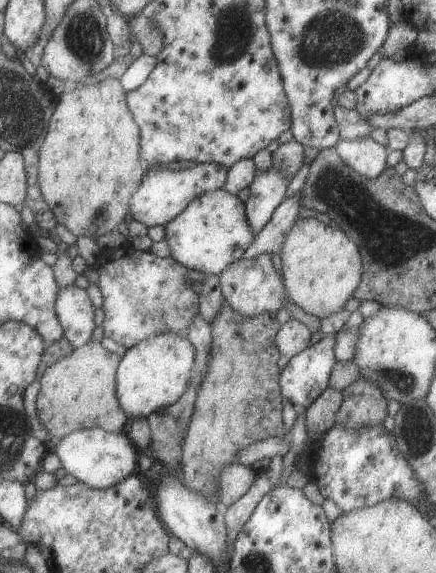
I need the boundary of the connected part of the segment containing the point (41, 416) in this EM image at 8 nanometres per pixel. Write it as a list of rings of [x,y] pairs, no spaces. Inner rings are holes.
[[[89,341],[44,369],[38,378],[40,388],[36,395],[36,416],[50,436],[59,439],[83,428],[122,431],[128,417],[116,396],[115,374],[119,360],[119,356],[103,348],[99,342]]]

